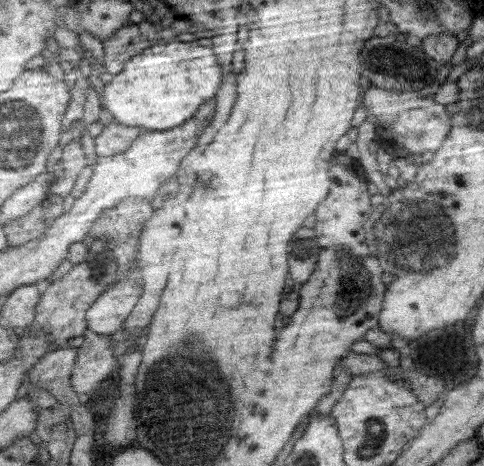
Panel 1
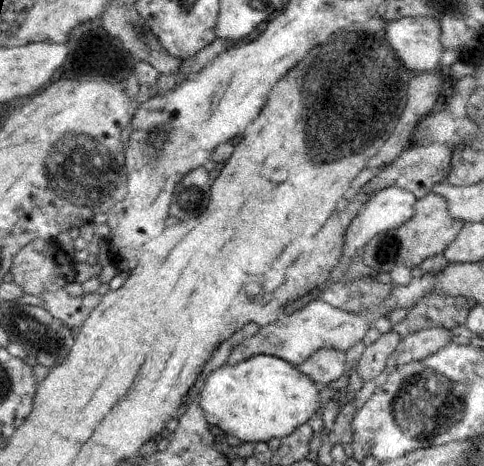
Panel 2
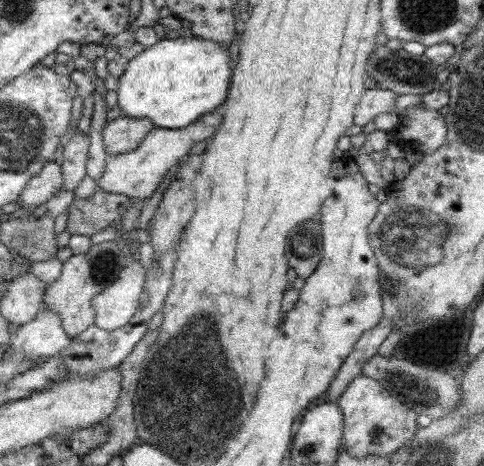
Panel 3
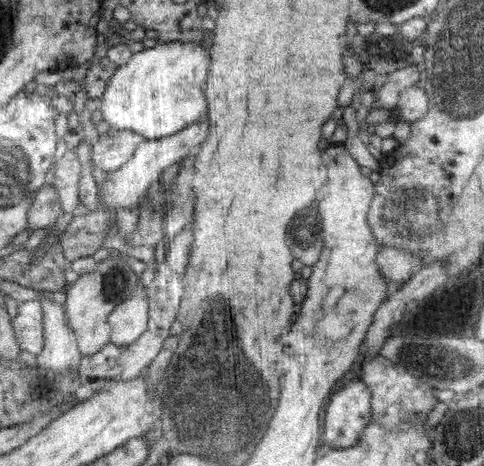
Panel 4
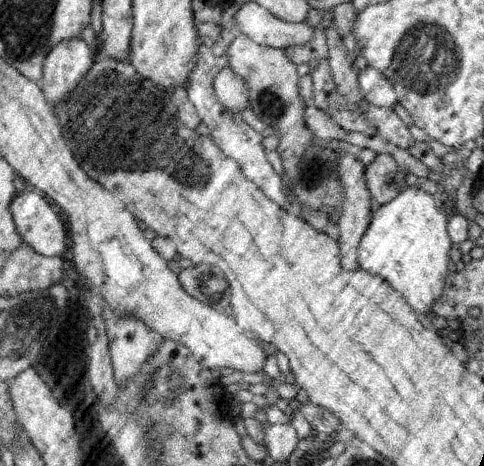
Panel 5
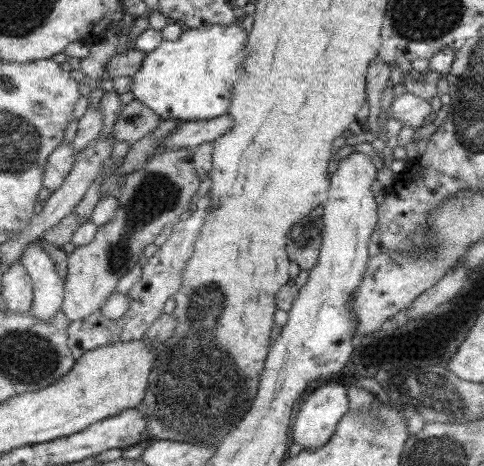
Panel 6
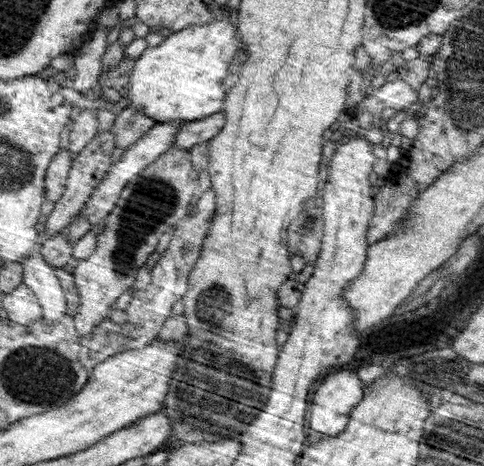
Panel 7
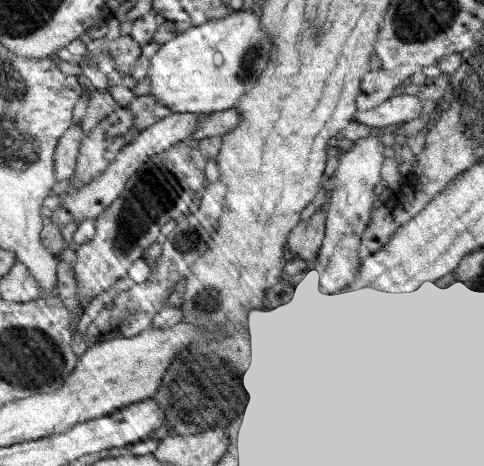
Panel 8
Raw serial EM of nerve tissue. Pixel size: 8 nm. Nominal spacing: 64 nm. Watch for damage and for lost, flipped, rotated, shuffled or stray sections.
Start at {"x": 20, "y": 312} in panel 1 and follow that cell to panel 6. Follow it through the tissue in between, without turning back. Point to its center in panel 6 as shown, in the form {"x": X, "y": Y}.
{"x": 16, "y": 291}

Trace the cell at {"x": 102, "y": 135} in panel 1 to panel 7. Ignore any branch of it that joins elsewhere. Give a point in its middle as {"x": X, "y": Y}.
{"x": 128, "y": 125}

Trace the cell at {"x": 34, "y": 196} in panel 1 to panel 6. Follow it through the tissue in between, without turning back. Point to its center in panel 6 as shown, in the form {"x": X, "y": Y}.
{"x": 60, "y": 162}

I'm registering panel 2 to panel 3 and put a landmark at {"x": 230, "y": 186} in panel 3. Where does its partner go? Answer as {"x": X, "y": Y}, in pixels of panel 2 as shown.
{"x": 237, "y": 281}

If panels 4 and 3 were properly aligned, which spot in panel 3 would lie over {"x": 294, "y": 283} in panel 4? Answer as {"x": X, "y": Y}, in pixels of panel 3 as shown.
{"x": 286, "y": 290}

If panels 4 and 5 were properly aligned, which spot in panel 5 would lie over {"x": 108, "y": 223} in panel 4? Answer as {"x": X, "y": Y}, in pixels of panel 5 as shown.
{"x": 324, "y": 127}

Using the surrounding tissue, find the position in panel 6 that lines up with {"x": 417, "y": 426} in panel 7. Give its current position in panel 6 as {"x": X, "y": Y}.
{"x": 400, "y": 440}

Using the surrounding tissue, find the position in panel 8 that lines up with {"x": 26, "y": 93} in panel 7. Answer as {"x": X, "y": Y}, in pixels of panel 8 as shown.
{"x": 39, "y": 75}

